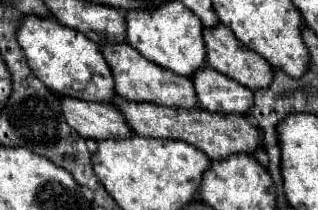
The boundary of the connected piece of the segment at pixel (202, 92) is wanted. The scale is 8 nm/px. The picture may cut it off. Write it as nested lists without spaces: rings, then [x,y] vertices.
[[[204,66],[190,76],[198,104],[210,112],[222,114],[244,114],[252,106],[250,88],[238,84],[236,80]]]

